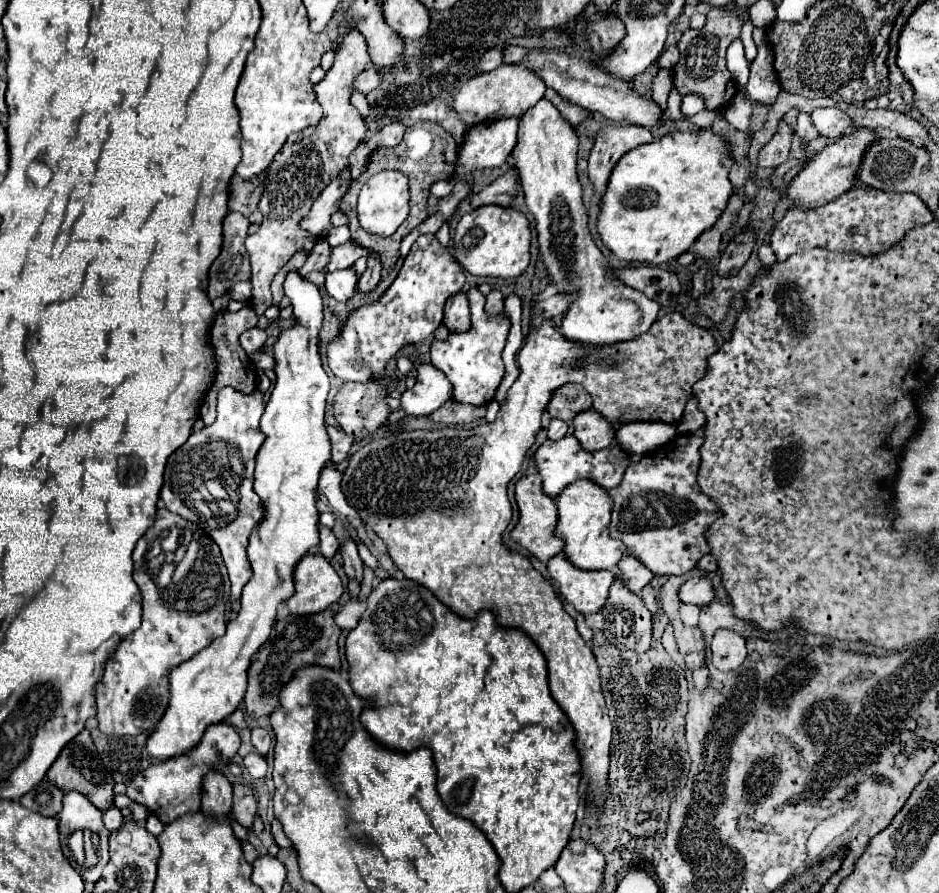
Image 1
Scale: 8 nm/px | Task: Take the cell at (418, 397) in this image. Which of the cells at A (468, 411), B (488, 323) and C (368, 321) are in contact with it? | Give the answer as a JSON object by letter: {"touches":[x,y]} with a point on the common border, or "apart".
{"A":{"touches":[440,407]},"B":{"touches":[446,377]},"C":"apart"}

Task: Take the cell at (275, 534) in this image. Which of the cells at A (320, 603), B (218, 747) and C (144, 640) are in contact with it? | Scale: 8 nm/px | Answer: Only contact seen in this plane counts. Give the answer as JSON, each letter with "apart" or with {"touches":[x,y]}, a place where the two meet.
{"A":{"touches":[293,574]},"B":{"touches":[192,746]},"C":{"touches":[178,665]}}

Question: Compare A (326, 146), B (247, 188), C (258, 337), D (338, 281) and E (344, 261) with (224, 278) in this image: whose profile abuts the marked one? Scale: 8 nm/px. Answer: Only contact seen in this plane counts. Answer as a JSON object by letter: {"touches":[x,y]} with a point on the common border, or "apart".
{"A":{"touches":[249,258]},"B":{"touches":[243,214]},"C":"apart","D":"apart","E":"apart"}

